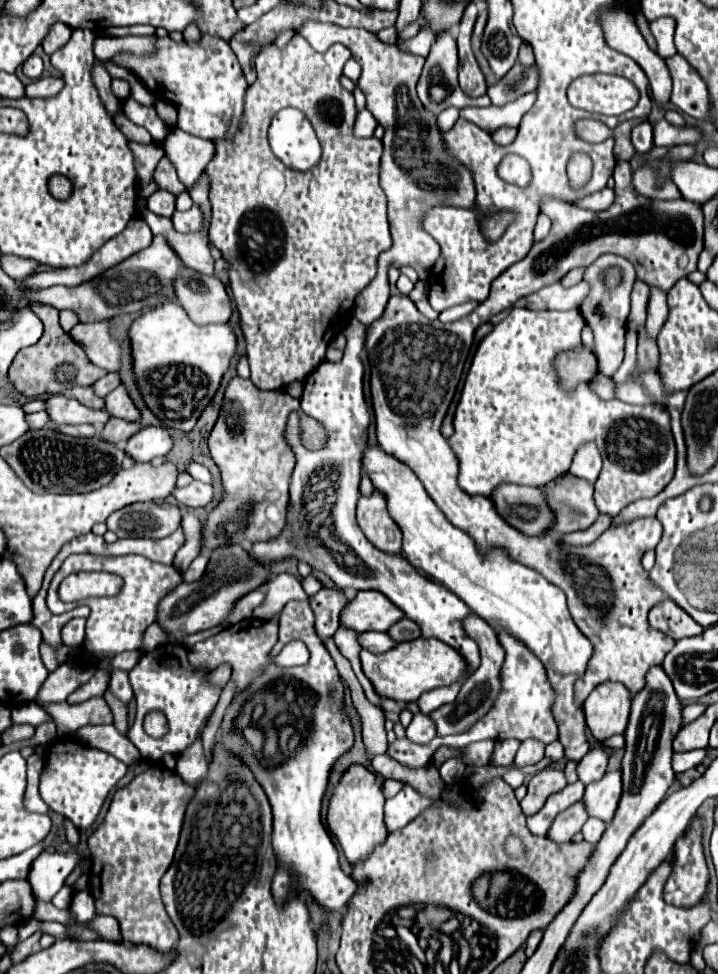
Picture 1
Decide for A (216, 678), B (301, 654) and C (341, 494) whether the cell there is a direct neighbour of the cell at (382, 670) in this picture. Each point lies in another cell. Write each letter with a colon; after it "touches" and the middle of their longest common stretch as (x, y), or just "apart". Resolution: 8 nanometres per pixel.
A: apart
B: apart
C: touches (451, 647)

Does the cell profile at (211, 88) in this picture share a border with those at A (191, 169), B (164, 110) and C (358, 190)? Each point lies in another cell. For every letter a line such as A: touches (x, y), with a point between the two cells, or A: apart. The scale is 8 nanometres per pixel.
A: touches (193, 135)
B: touches (173, 105)
C: touches (240, 121)

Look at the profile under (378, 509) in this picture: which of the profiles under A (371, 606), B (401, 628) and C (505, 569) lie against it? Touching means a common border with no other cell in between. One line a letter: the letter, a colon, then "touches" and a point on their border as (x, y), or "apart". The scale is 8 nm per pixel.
A: apart
B: apart
C: touches (391, 517)

